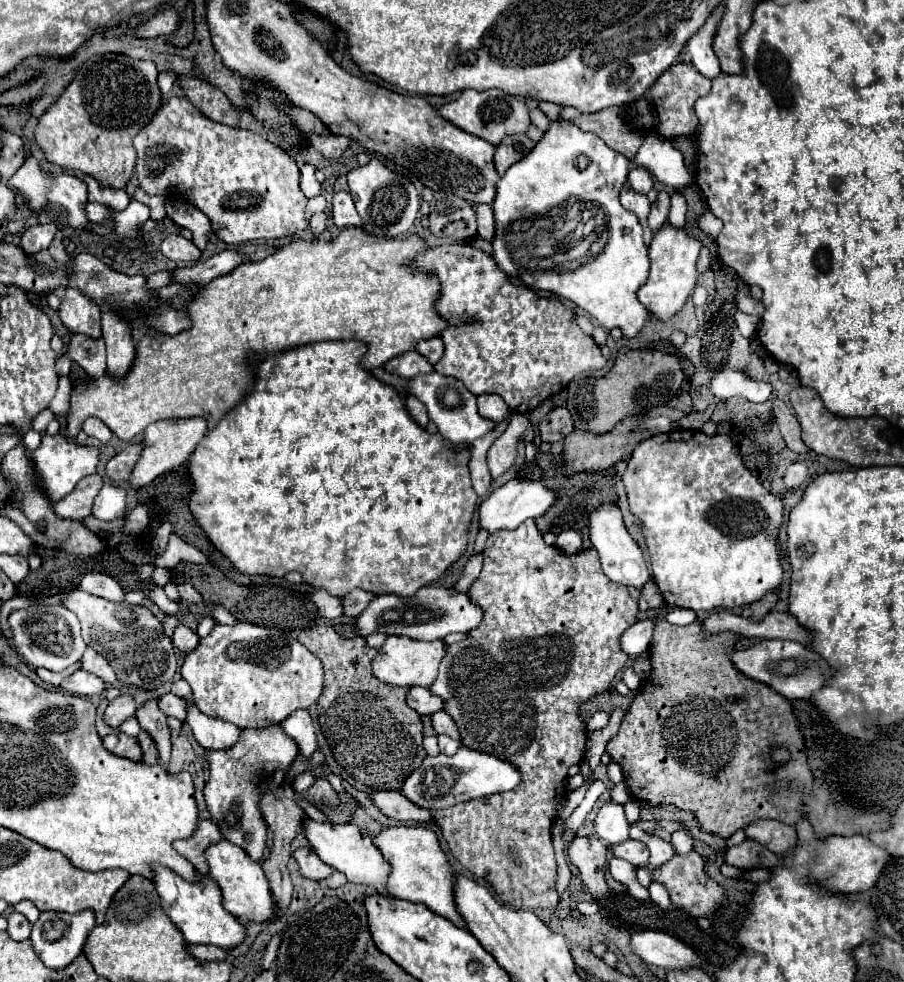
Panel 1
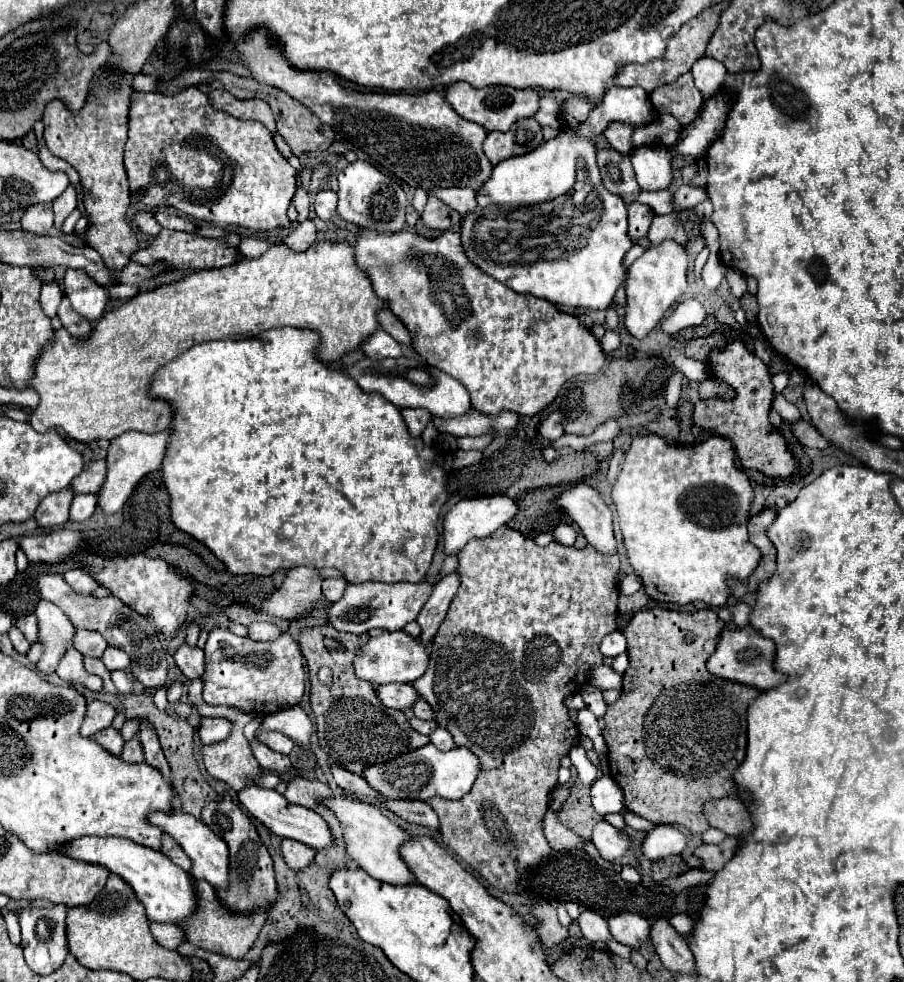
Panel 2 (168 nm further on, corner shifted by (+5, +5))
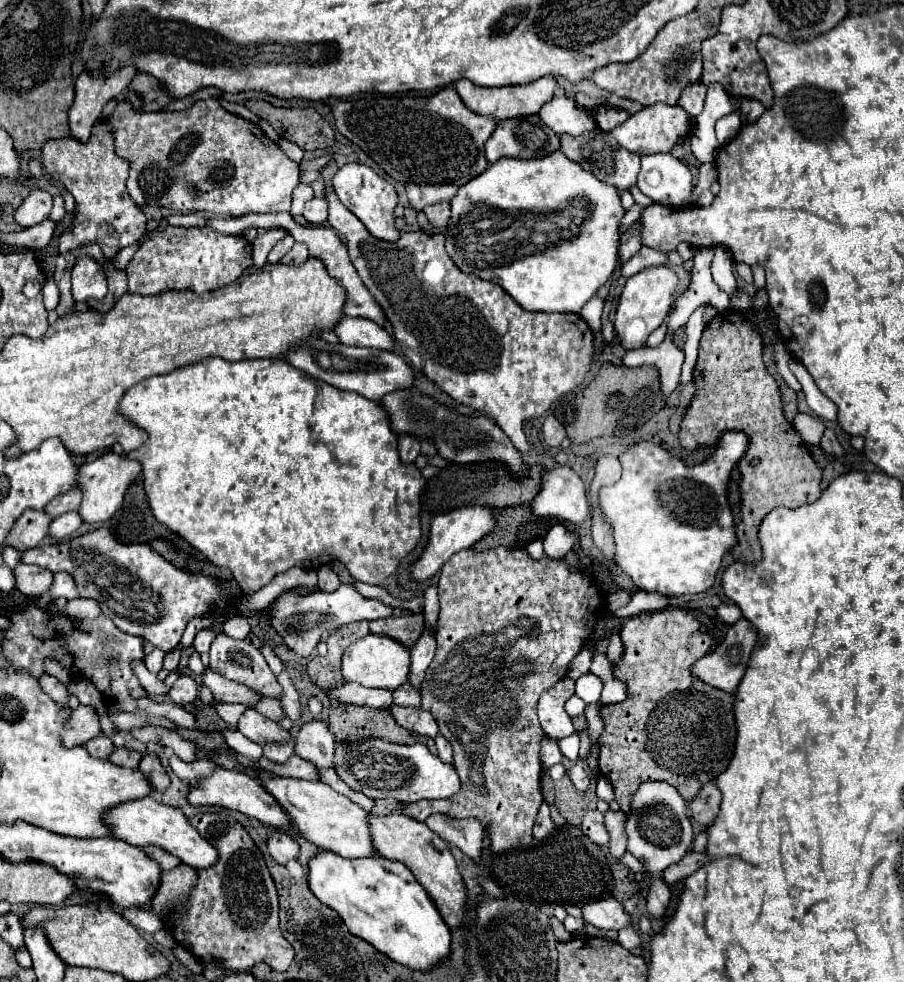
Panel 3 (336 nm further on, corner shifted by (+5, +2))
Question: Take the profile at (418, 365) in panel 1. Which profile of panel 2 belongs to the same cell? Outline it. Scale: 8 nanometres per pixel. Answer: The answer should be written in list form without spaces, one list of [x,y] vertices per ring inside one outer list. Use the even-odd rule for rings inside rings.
[[[377,329],[373,331],[365,343],[361,343],[359,347],[367,357],[373,357],[373,359],[381,359],[381,357],[399,357],[401,355],[401,347],[399,343],[383,329]]]

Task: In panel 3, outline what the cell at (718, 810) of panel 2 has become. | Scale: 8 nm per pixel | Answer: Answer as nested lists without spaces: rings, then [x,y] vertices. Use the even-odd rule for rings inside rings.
[[[711,784],[701,788],[697,798],[693,798],[693,802],[689,804],[689,810],[693,820],[697,820],[701,826],[707,828],[717,820],[719,806],[721,806],[721,792],[715,784]]]

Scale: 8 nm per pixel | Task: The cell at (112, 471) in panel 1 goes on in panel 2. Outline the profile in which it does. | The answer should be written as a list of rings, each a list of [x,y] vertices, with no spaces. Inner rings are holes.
[[[99,459],[95,463],[91,463],[85,471],[81,471],[81,475],[77,475],[77,479],[73,479],[73,483],[69,485],[73,495],[81,495],[81,493],[97,493],[101,489],[105,481],[105,461]]]

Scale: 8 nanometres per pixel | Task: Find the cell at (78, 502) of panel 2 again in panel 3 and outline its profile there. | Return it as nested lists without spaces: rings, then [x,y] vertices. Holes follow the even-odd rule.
[[[79,512],[61,514],[61,516],[57,516],[57,518],[51,522],[51,536],[63,540],[63,538],[67,538],[69,534],[73,534],[81,524],[83,524],[83,520],[81,520]]]

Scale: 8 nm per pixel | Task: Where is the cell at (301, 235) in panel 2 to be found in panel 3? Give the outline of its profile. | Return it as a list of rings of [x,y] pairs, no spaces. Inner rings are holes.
[[[295,242],[293,248],[281,258],[281,262],[283,262],[283,264],[301,264],[301,262],[305,262],[307,258],[309,258],[307,246],[305,246],[303,242]]]

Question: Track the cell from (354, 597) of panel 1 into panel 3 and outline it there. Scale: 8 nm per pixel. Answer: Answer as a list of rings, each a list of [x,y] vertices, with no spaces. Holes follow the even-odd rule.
[[[321,566],[319,568],[319,590],[323,590],[323,592],[335,592],[339,586],[341,586],[339,576],[329,566]]]

